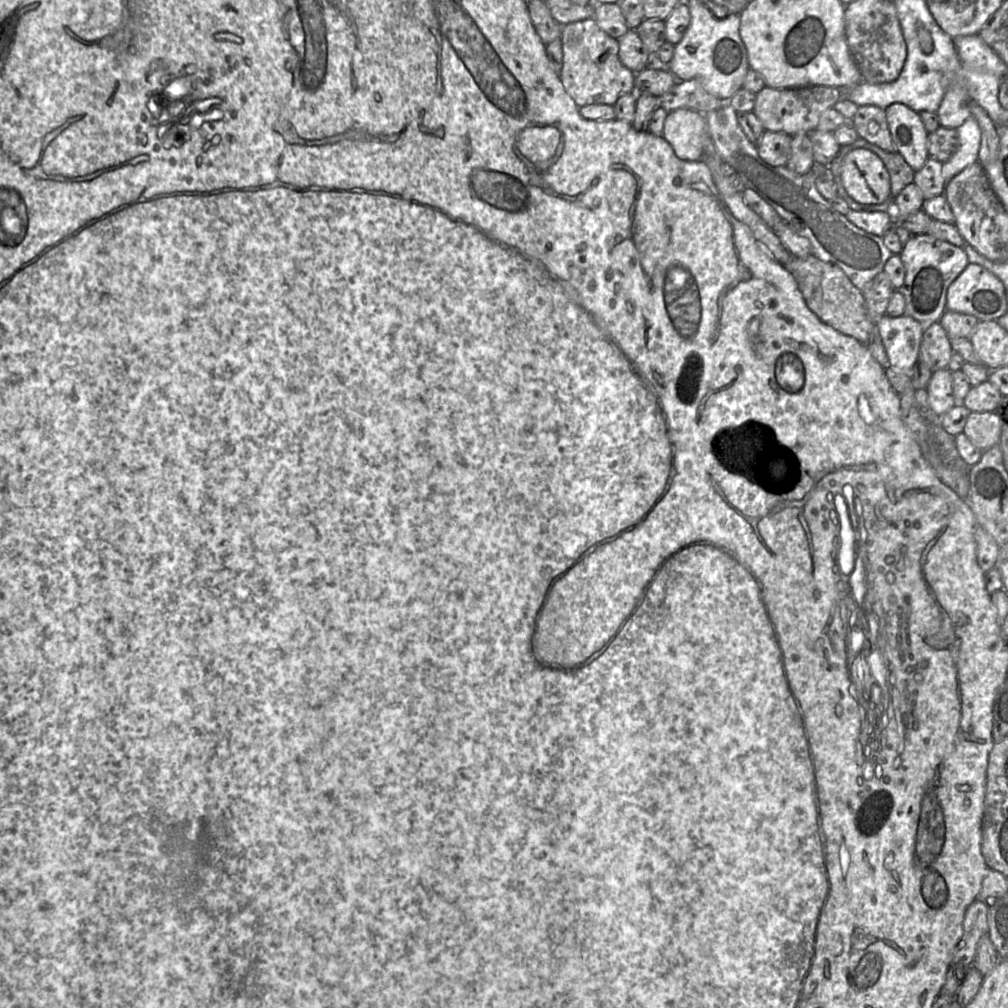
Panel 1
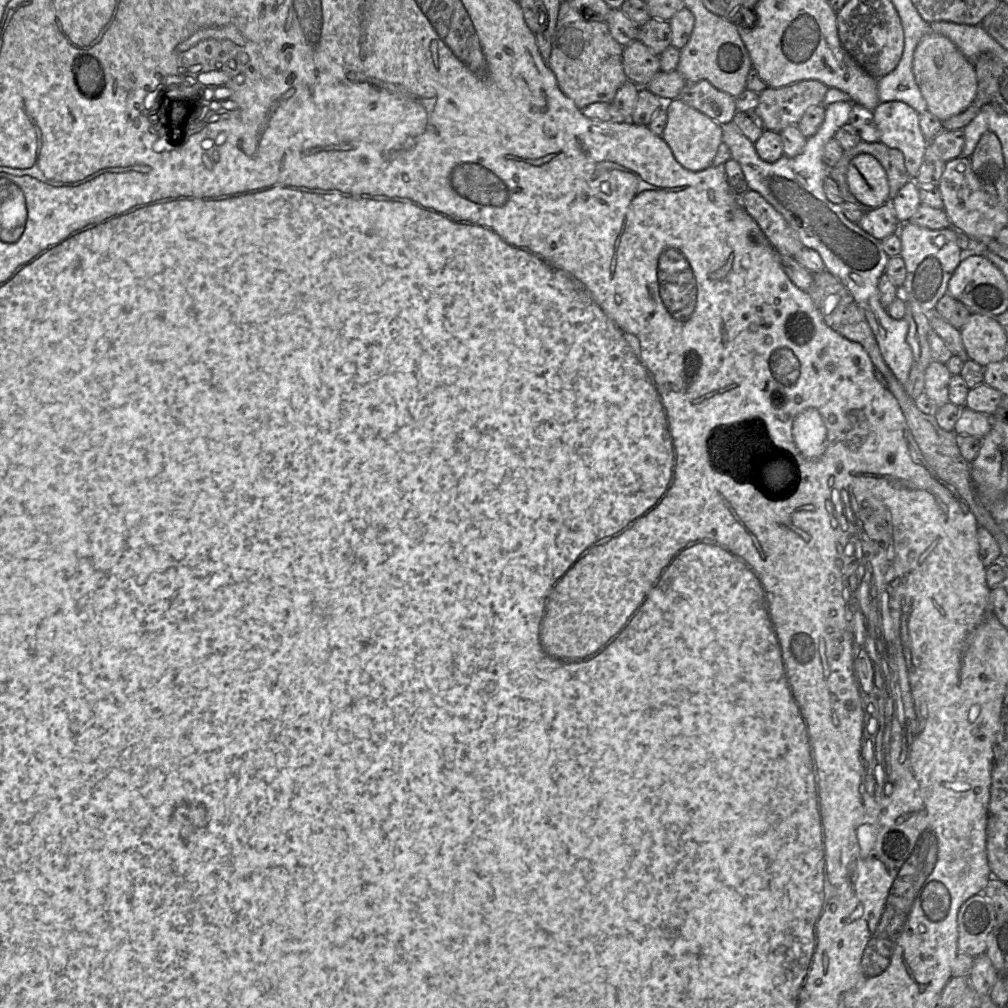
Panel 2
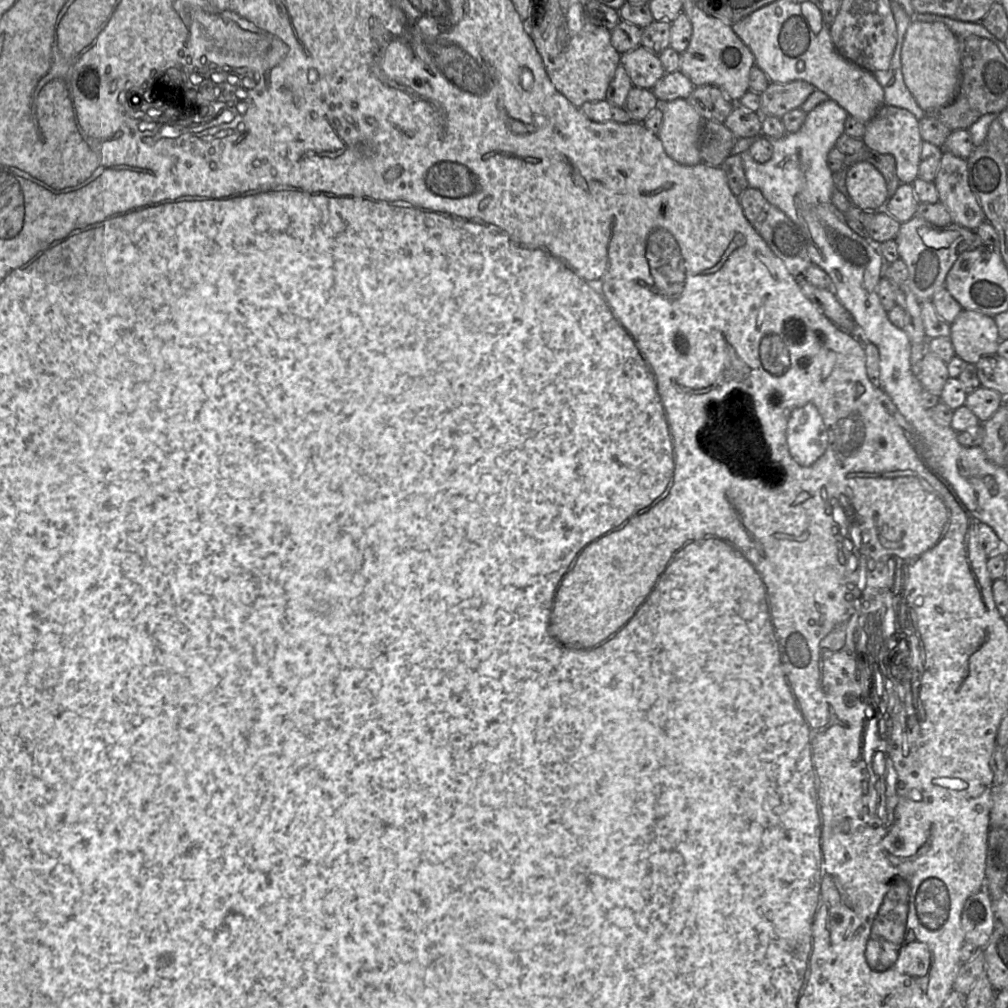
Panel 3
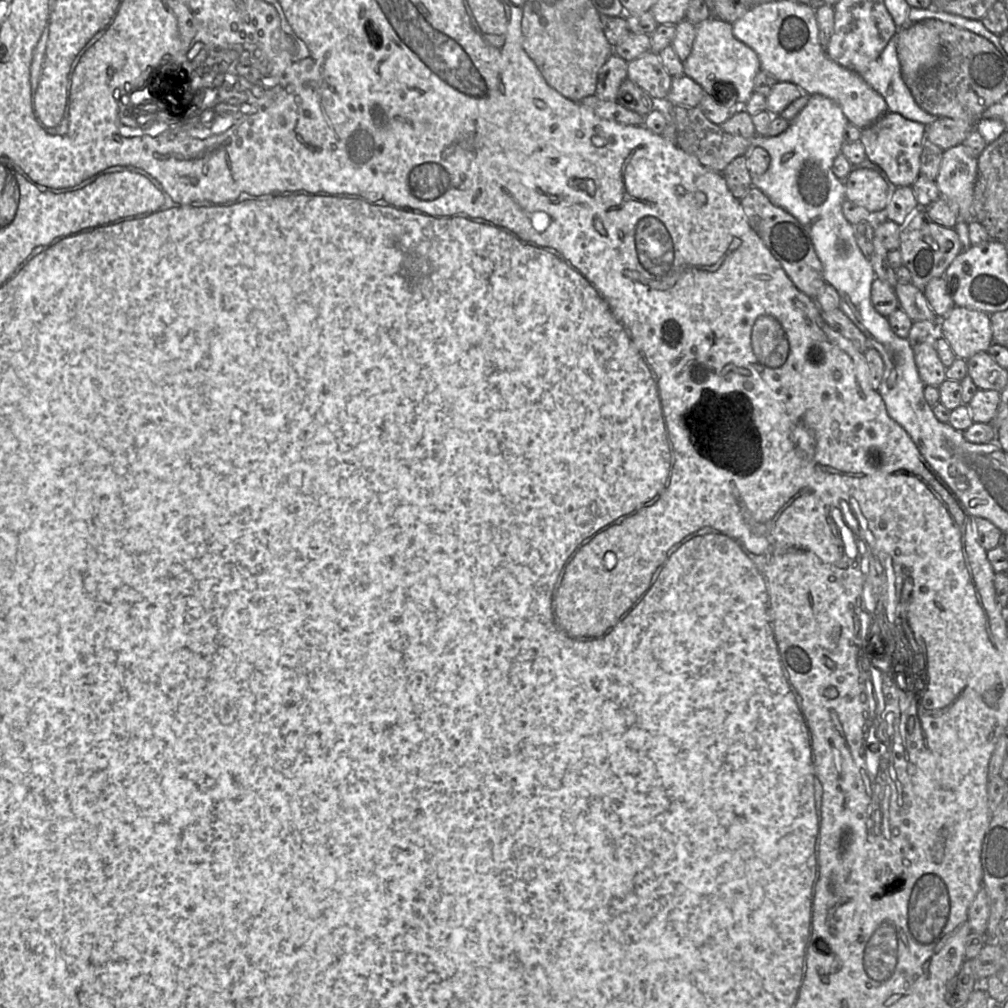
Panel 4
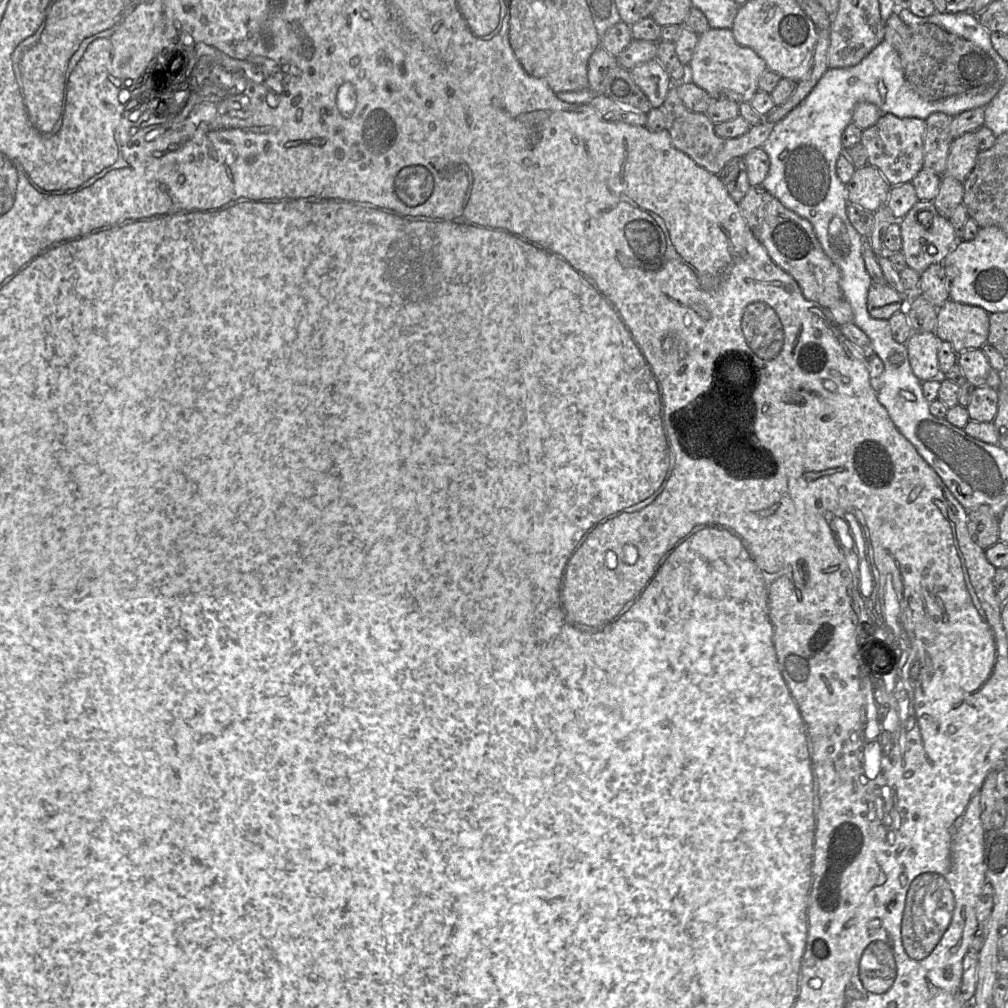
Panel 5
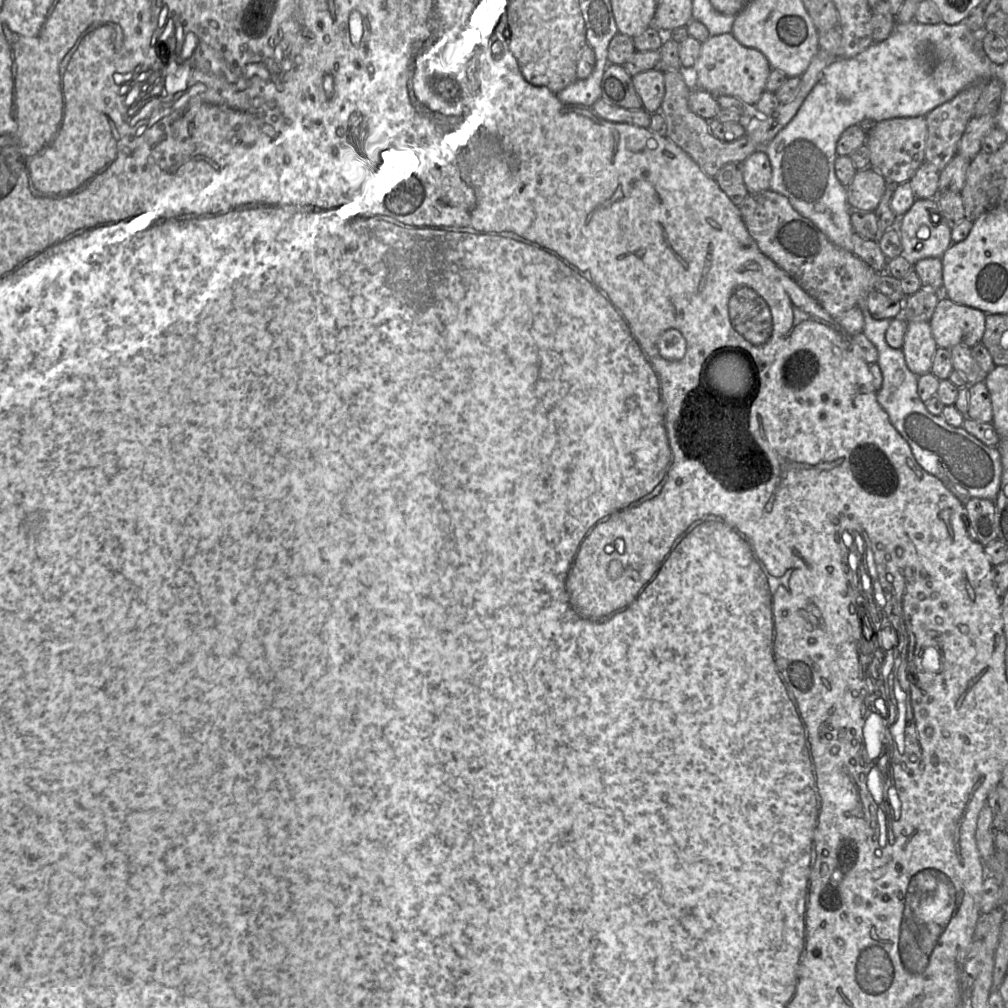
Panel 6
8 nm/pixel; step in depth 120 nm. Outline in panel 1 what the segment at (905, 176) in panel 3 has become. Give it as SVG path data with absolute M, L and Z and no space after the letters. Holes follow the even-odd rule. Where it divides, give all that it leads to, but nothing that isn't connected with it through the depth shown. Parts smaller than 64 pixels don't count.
M892 103L885 108L888 128L897 151L916 172L929 157L928 132L919 113L902 103Z

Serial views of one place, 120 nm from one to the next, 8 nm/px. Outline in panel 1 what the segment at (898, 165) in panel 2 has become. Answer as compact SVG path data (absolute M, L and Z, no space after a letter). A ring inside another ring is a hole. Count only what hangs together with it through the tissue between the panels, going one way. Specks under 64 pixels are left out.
M858 138L854 144L856 148L866 148L879 156L890 175L891 196L896 198L908 184L914 182L915 171L907 164L898 152L888 152L869 143L863 138Z

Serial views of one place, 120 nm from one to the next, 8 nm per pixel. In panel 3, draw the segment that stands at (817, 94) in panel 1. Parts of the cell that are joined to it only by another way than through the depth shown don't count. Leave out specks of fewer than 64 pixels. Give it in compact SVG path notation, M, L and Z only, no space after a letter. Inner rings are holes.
M792 81L786 84L772 83L760 94L761 105L759 113L764 116L782 116L800 106L808 96L814 92L815 87L806 81Z

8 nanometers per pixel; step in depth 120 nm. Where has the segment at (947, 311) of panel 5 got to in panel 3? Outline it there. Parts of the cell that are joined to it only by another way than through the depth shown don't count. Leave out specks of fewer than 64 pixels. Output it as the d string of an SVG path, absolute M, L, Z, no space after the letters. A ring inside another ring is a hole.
M966 309L951 323L949 339L955 355L974 365L984 356L997 354L1001 341L994 317Z

